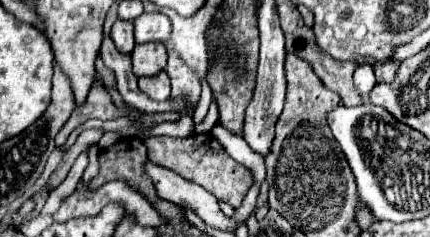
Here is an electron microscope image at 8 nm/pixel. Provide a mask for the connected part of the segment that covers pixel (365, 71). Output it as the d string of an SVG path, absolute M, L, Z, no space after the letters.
M359 66L359 68L355 70L355 74L353 74L353 82L355 82L357 92L359 92L363 98L367 98L369 92L373 90L373 86L375 86L375 74L373 74L373 70L371 70L369 66Z

